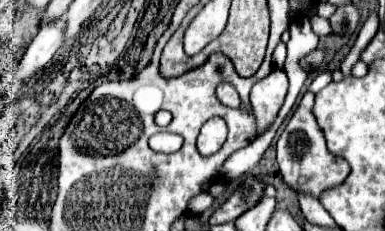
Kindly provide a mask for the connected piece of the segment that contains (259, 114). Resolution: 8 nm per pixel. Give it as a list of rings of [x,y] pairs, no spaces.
[[[272,70],[266,78],[256,82],[250,92],[250,104],[256,118],[258,135],[264,134],[276,120],[288,92],[288,78],[284,70]]]

